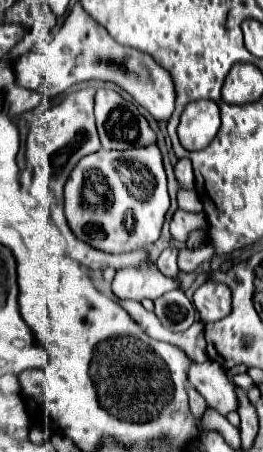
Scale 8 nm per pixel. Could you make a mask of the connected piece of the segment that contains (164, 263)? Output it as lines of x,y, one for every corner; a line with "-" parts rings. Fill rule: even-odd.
172,250
172,254
160,254
156,266
160,268
162,274
166,274
166,276
170,276
170,278
176,278
176,276
178,276
176,256
178,256
178,250

